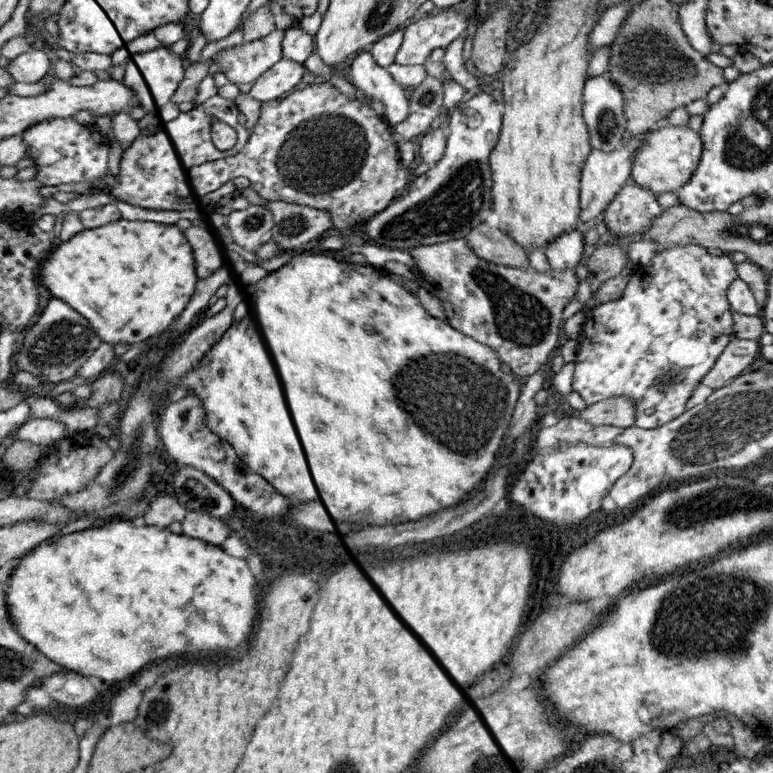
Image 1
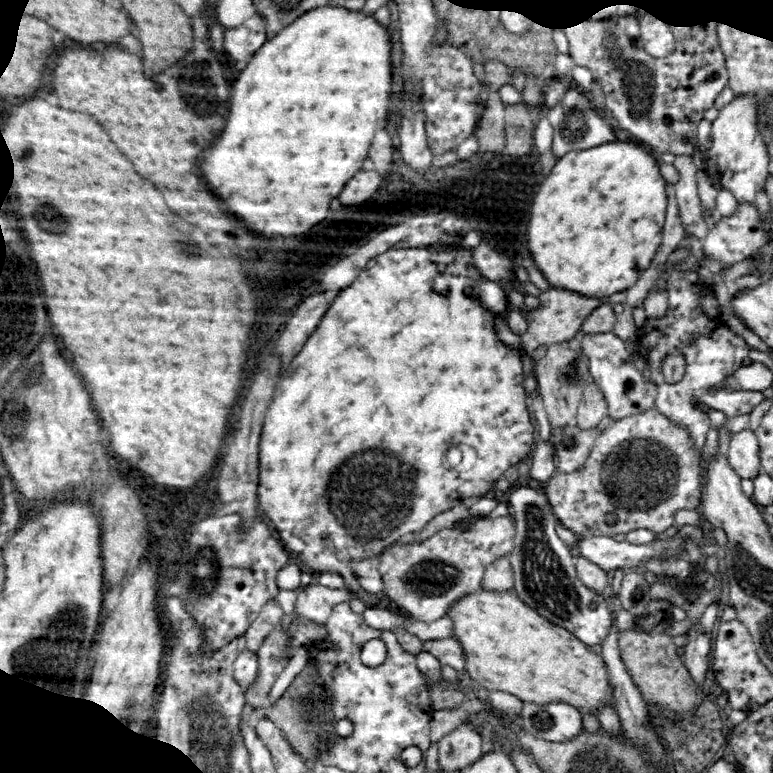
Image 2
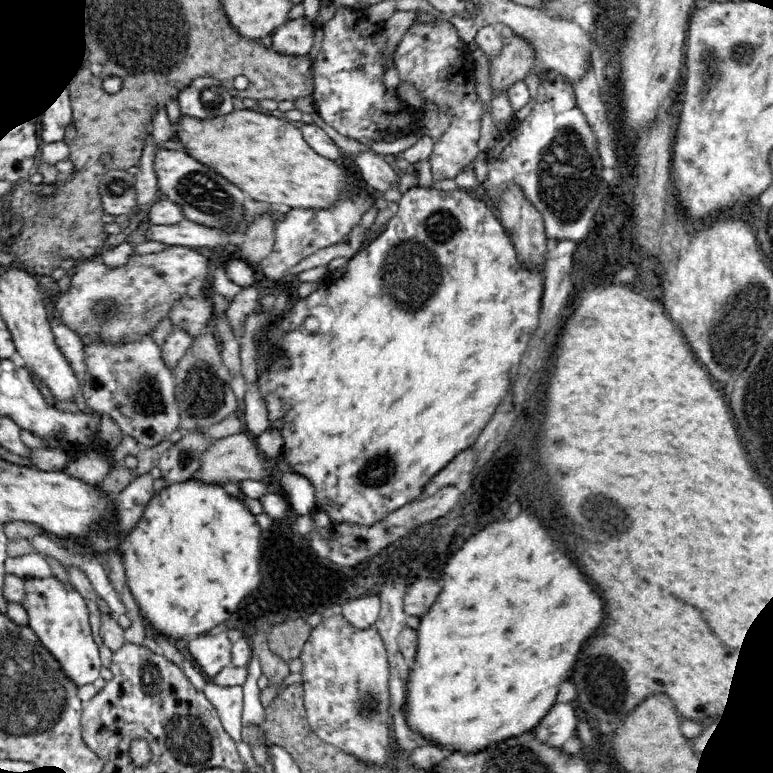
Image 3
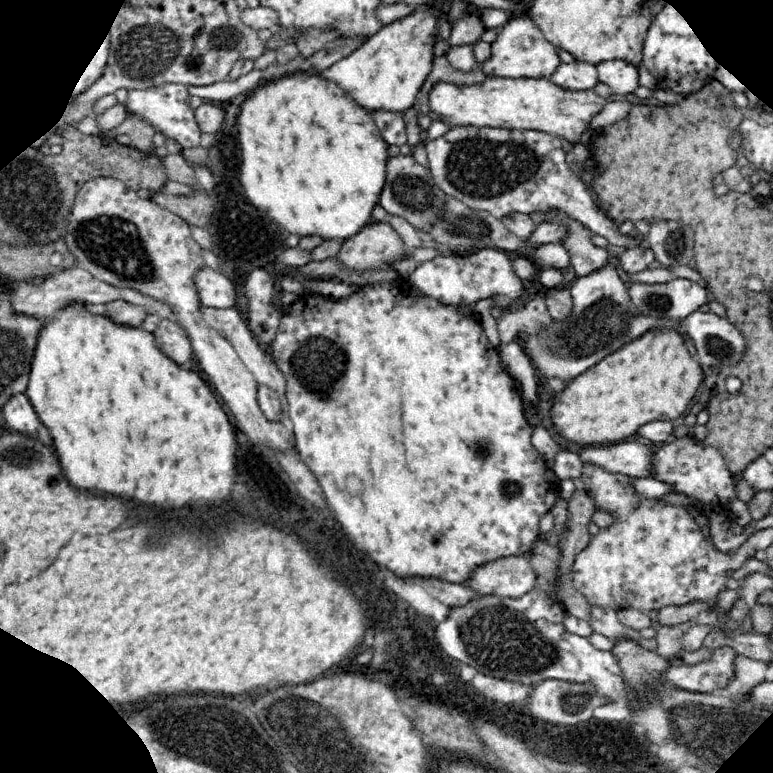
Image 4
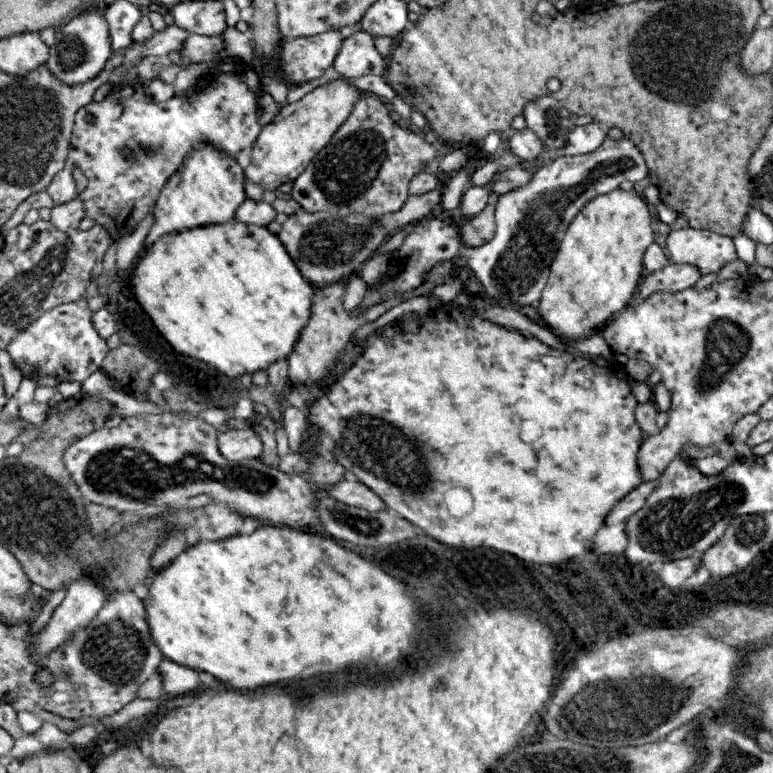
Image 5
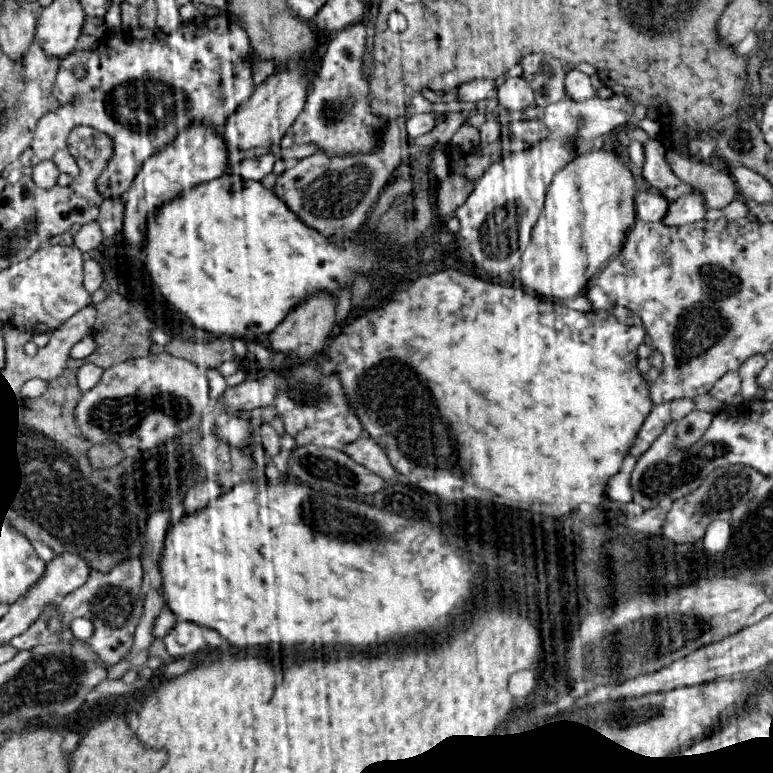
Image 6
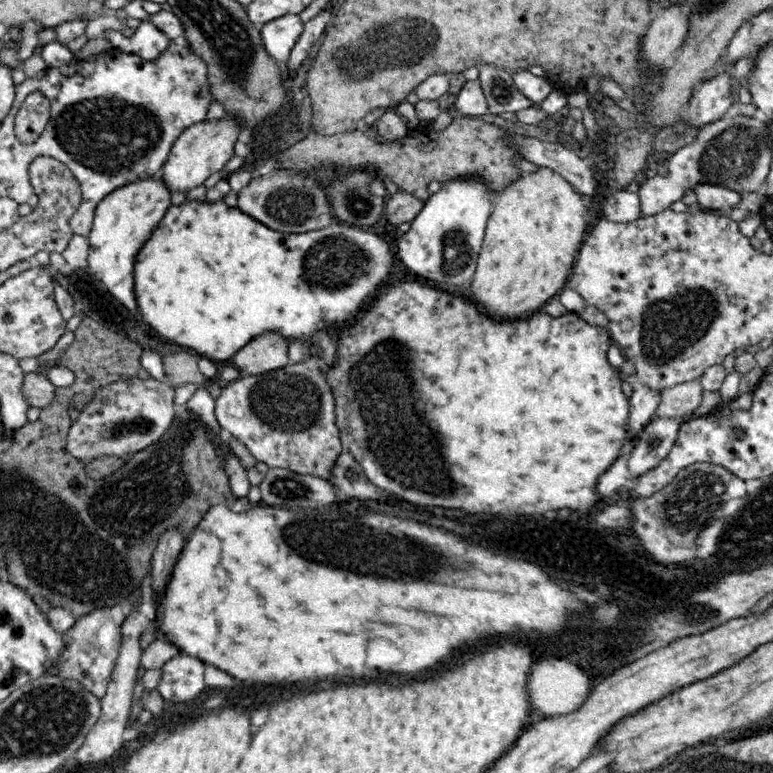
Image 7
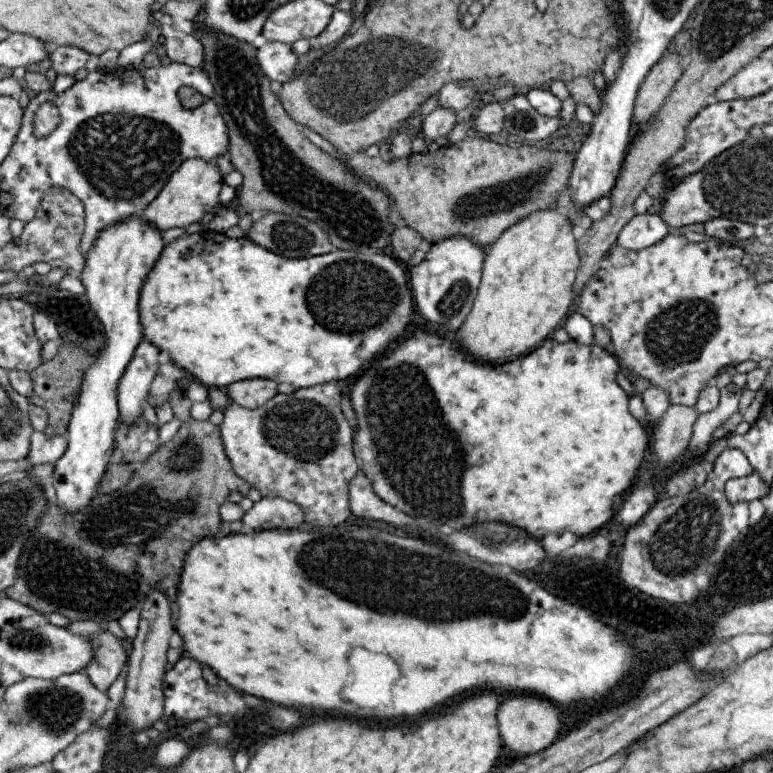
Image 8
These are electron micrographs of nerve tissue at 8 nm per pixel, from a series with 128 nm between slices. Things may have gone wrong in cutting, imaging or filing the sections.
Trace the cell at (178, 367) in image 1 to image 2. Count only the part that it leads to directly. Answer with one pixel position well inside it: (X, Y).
(495, 267)

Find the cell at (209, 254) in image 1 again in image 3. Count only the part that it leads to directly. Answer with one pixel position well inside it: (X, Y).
(236, 459)

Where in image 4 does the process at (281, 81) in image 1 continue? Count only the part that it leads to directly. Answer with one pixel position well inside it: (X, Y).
(580, 75)

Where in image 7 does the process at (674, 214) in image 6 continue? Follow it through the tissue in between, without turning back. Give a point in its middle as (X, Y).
(736, 151)

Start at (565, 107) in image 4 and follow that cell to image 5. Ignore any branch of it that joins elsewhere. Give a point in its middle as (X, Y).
(287, 144)

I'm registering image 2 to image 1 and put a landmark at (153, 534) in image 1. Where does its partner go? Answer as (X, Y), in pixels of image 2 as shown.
(371, 144)

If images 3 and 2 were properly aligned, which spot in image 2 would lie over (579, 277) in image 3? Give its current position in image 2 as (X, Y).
(192, 484)

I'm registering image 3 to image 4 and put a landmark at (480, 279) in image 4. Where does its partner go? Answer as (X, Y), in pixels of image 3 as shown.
(256, 343)

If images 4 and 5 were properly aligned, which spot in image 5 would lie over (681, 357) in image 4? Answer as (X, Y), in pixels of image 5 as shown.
(623, 189)

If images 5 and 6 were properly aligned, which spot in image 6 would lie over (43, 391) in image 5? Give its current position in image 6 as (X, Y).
(37, 342)

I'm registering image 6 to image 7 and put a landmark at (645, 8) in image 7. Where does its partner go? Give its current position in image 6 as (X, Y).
(702, 10)

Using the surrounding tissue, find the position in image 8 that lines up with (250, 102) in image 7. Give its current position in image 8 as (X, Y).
(254, 125)

